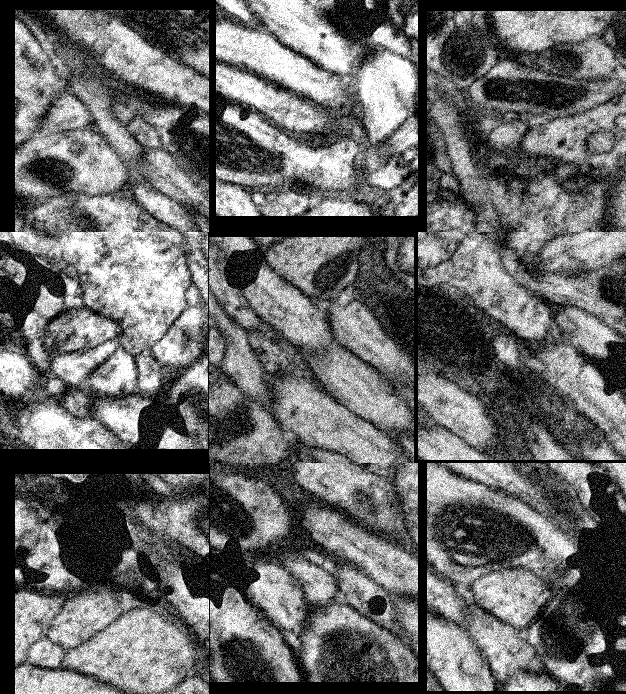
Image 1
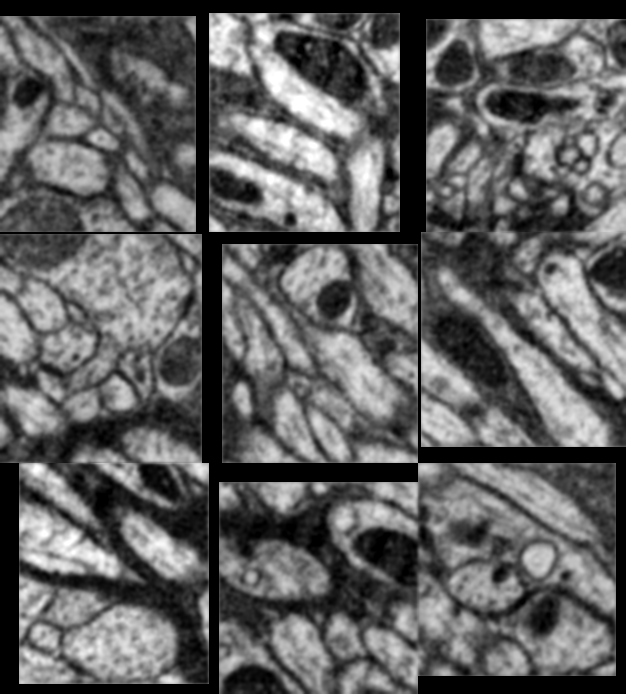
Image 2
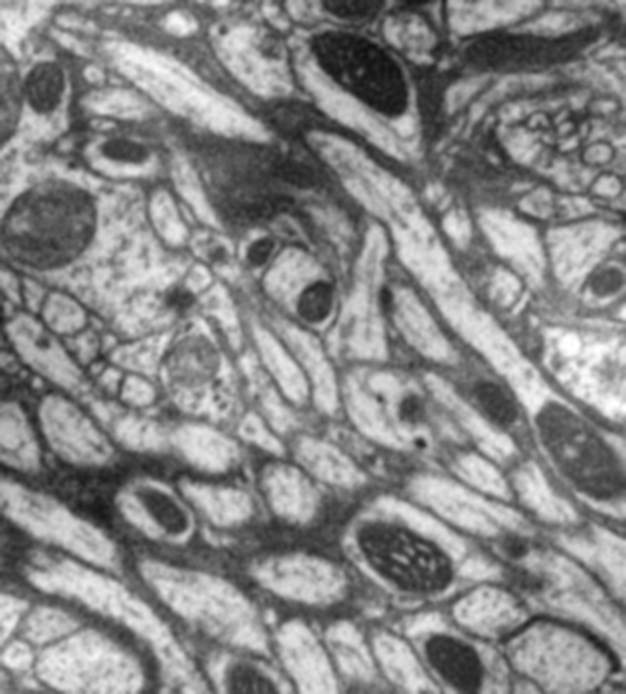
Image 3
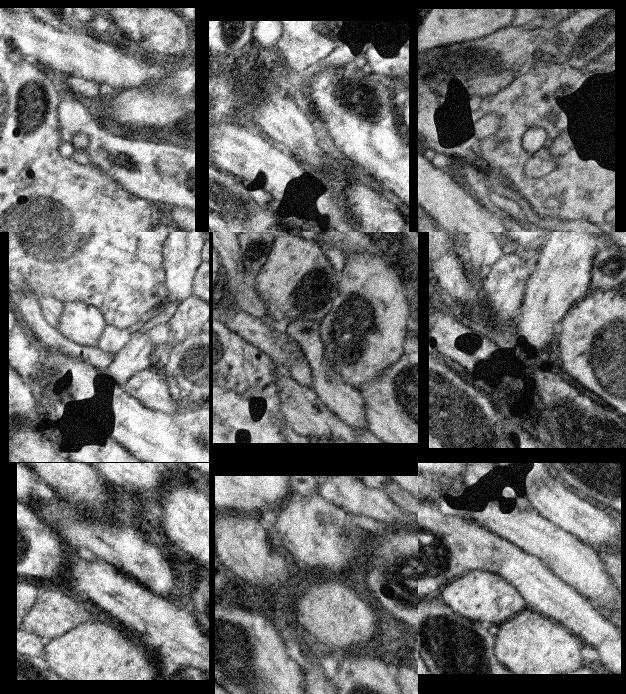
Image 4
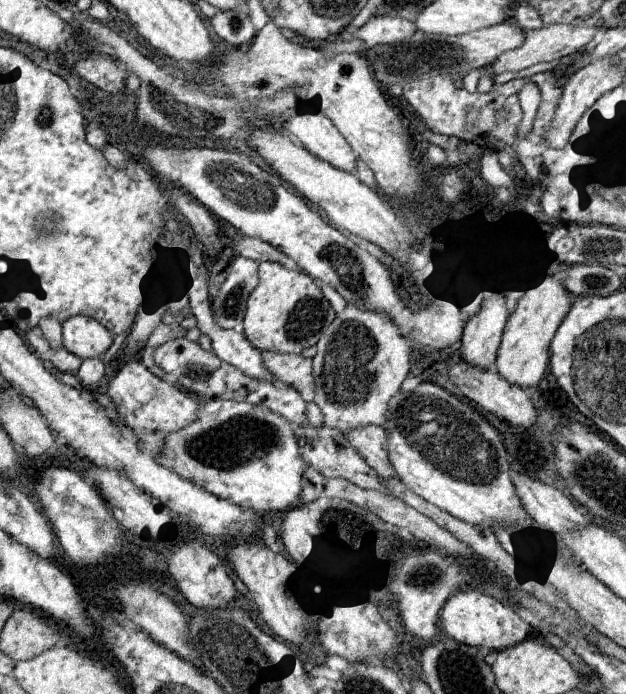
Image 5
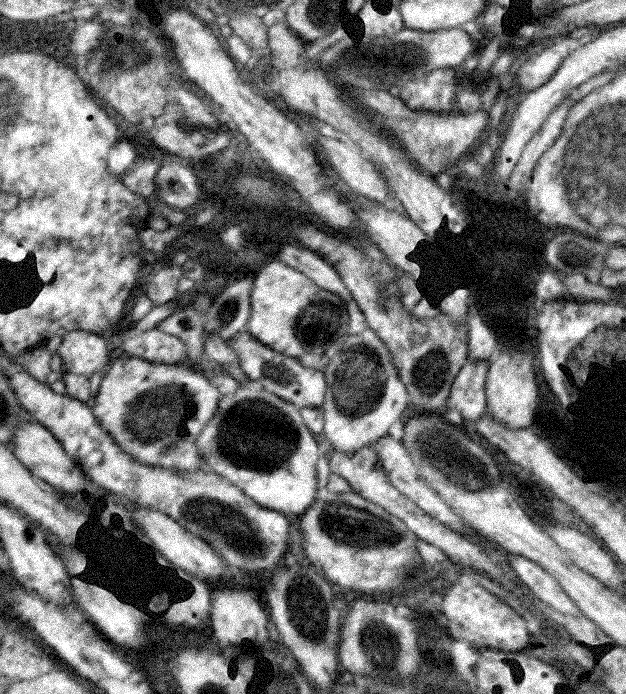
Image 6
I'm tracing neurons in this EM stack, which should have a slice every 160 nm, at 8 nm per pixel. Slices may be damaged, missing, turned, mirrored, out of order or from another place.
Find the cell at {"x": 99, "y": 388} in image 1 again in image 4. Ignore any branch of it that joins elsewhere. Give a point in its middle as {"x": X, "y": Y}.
{"x": 149, "y": 387}

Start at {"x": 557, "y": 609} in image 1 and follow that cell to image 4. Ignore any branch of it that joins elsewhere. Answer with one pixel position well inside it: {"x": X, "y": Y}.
{"x": 530, "y": 644}

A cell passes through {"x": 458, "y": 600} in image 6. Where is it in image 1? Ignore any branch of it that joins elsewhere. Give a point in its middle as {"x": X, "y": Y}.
{"x": 516, "y": 594}

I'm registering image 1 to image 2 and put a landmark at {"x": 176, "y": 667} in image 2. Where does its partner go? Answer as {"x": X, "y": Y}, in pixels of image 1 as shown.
{"x": 172, "y": 688}

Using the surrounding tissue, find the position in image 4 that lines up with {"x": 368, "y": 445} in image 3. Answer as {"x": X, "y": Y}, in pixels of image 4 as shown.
{"x": 372, "y": 425}

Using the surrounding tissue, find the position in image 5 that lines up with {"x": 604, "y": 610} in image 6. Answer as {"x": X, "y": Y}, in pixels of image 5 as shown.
{"x": 598, "y": 599}

